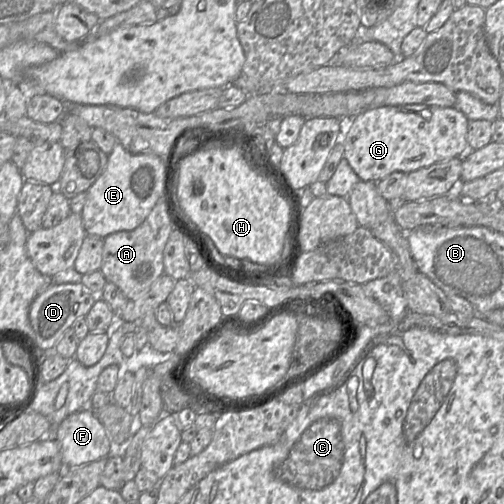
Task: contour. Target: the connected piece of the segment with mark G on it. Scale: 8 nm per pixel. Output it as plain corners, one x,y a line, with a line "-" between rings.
410,104
366,109
350,119
343,129
344,158
360,180
377,182
393,172
410,173
440,161
463,157
468,151
469,119
456,107

